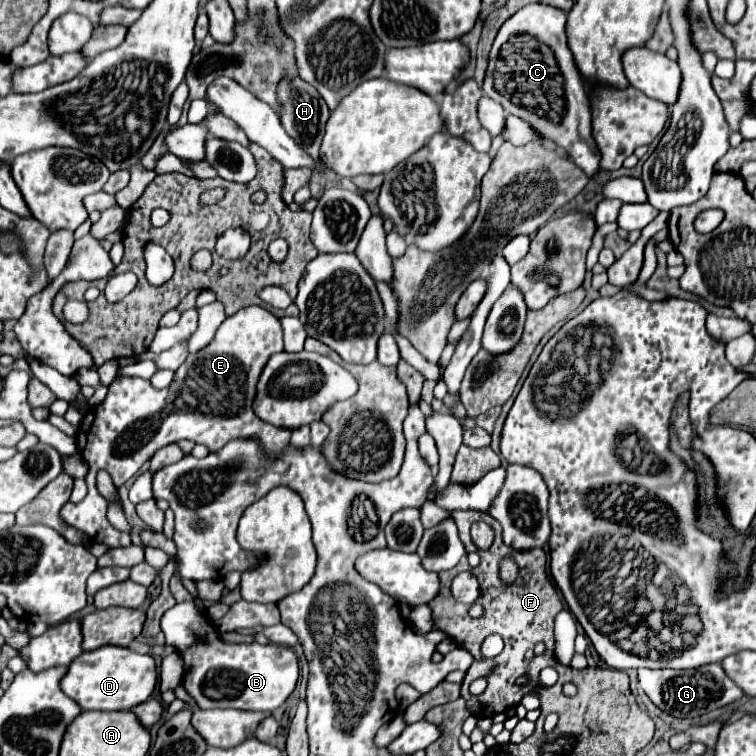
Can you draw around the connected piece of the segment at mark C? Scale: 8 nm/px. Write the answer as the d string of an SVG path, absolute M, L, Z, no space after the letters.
M541 2L517 10L493 42L483 92L499 102L507 114L525 120L541 138L565 150L589 178L595 178L601 156L591 134L587 90L581 86L581 76L573 70L573 56L565 46L565 18L565 10Z

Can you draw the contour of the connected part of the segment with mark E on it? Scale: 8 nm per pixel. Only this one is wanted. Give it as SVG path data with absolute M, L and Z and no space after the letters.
M247 306L219 326L209 346L191 354L179 366L167 390L155 390L151 382L143 378L119 378L109 384L107 398L85 414L81 428L77 430L77 448L89 464L85 478L88 493L79 504L68 501L61 509L60 515L65 524L81 530L91 542L105 544L109 548L129 546L129 534L115 530L107 520L108 502L96 488L99 468L111 474L115 486L121 486L137 474L155 450L177 440L205 444L211 452L219 452L227 442L237 438L257 440L263 456L279 458L289 446L289 430L261 422L251 404L261 370L267 360L281 350L283 334L279 318L275 318L267 308Z

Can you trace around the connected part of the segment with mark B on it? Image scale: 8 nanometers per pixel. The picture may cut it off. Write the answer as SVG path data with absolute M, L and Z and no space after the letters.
M181 602L169 608L160 620L167 644L173 644L185 660L183 684L199 708L237 708L237 710L277 710L295 690L299 678L297 656L291 648L279 644L241 642L225 644L213 624L197 610L193 602Z

